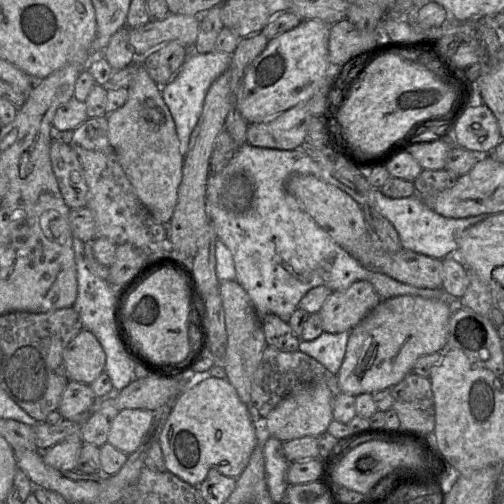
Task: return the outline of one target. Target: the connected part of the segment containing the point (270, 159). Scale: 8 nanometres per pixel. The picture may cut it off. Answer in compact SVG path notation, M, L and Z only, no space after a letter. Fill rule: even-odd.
M245 143L222 170L210 173L207 180L208 220L217 238L232 253L236 281L246 290L262 317L275 314L288 322L299 301L312 288L326 286L331 291L341 291L360 280L370 282L382 300L417 295L443 300L452 310L462 308L459 299L442 288L417 288L363 266L340 247L288 193L286 181L297 174L313 175L341 189L360 206L366 203L365 197L334 178L301 148L279 150Z

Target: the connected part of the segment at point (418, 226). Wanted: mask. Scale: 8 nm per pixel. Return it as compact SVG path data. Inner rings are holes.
M373 188L373 203L377 211L394 226L404 249L436 259L457 255L458 236L466 228L491 216L490 214L480 214L467 218L447 218L426 206L416 192L407 198L390 198L385 196L380 188Z

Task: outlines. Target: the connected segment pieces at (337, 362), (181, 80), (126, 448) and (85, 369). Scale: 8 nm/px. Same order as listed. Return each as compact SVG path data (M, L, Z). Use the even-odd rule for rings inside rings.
M350 331L322 334L311 341L300 340L299 351L311 356L331 373L338 374L343 363Z
M212 51L206 54L190 52L177 74L163 87L161 94L175 123L179 139L179 149L185 157L188 152L190 136L196 127L203 110L205 96L211 84L230 67L232 54Z
M125 408L112 421L107 443L129 455L144 441L153 422L152 410Z
M85 328L65 347L63 359L69 381L90 384L105 371L105 351L97 337Z

